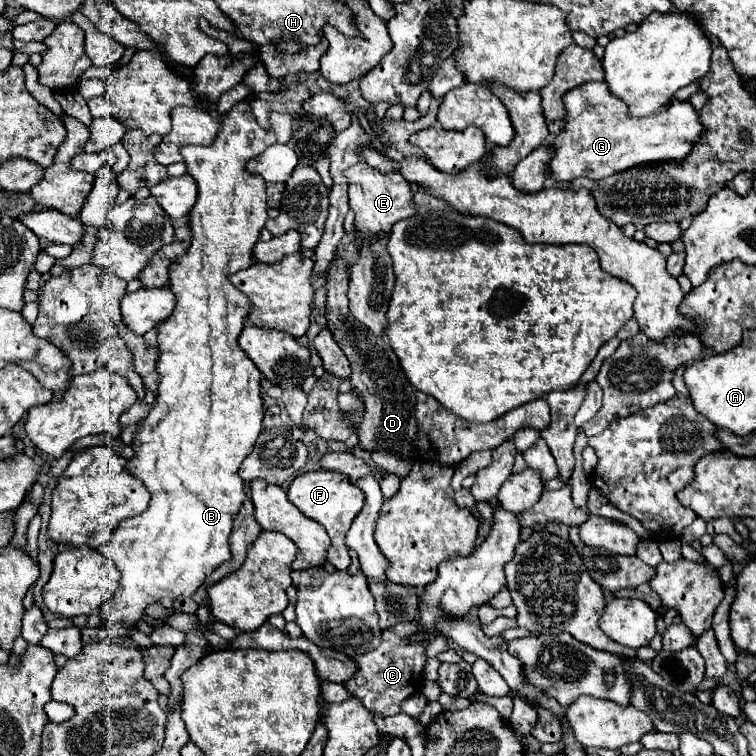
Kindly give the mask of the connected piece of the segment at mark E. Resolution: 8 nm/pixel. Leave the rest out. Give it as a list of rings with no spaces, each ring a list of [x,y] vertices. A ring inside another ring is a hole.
[[[354,164],[346,170],[346,178],[350,180],[350,208],[354,210],[354,226],[360,234],[366,236],[368,242],[374,242],[382,236],[388,236],[392,226],[398,220],[410,218],[416,214],[414,208],[414,194],[410,184],[400,176],[400,174],[390,174],[384,176],[380,172],[376,172],[376,168],[370,168],[368,164]]]

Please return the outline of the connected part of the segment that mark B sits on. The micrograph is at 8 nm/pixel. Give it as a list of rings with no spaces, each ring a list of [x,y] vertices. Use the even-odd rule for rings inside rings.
[[[240,102],[234,110],[220,118],[222,128],[212,146],[186,146],[180,150],[188,174],[198,184],[198,200],[190,212],[192,244],[188,252],[170,268],[170,290],[176,296],[176,308],[168,320],[156,326],[160,352],[158,398],[148,418],[140,424],[140,432],[132,444],[136,456],[128,462],[128,472],[132,472],[132,476],[136,476],[148,488],[152,498],[148,508],[140,516],[124,520],[110,540],[112,562],[122,574],[120,590],[112,600],[100,606],[102,626],[110,638],[128,638],[130,630],[138,626],[150,604],[156,604],[162,598],[176,600],[178,596],[192,596],[204,584],[208,574],[232,558],[232,520],[246,500],[246,488],[238,476],[238,470],[262,432],[264,402],[260,392],[262,374],[238,346],[238,336],[252,306],[248,304],[248,298],[232,286],[228,276],[250,268],[254,244],[258,242],[260,230],[268,220],[266,182],[260,176],[248,174],[246,162],[260,156],[260,152],[272,144],[290,142],[298,126],[288,114],[276,112],[270,116],[270,122],[272,130],[260,128],[248,102]]]

